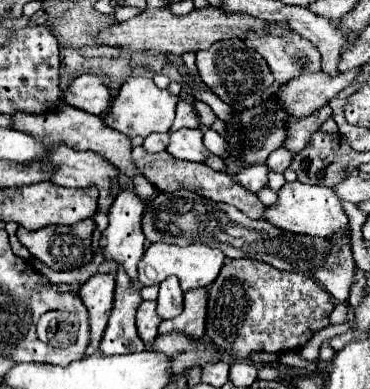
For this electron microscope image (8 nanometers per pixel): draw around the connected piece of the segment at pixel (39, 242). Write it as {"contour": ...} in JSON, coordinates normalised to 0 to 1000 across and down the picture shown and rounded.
{"contour":[[[232,560],[195,581],[119,581],[108,591],[49,586],[43,607],[59,622],[59,632],[70,632],[81,643],[81,653],[92,663],[103,663],[114,679],[124,679],[141,694],[173,699],[173,694],[216,689],[249,668],[249,596],[254,596],[254,586],[259,586],[254,566]]]}

